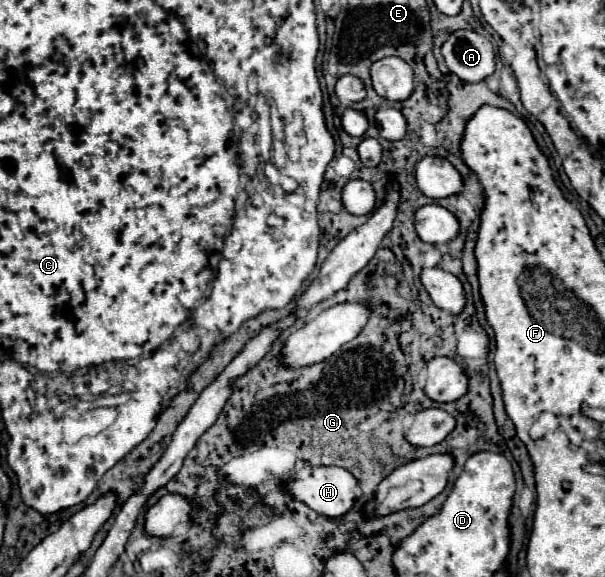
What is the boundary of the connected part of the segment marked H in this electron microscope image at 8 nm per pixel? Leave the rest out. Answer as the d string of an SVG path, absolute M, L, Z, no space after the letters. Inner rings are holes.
M316 466L308 478L290 478L280 486L294 500L308 504L312 510L328 518L346 514L358 492L356 478L338 466Z

